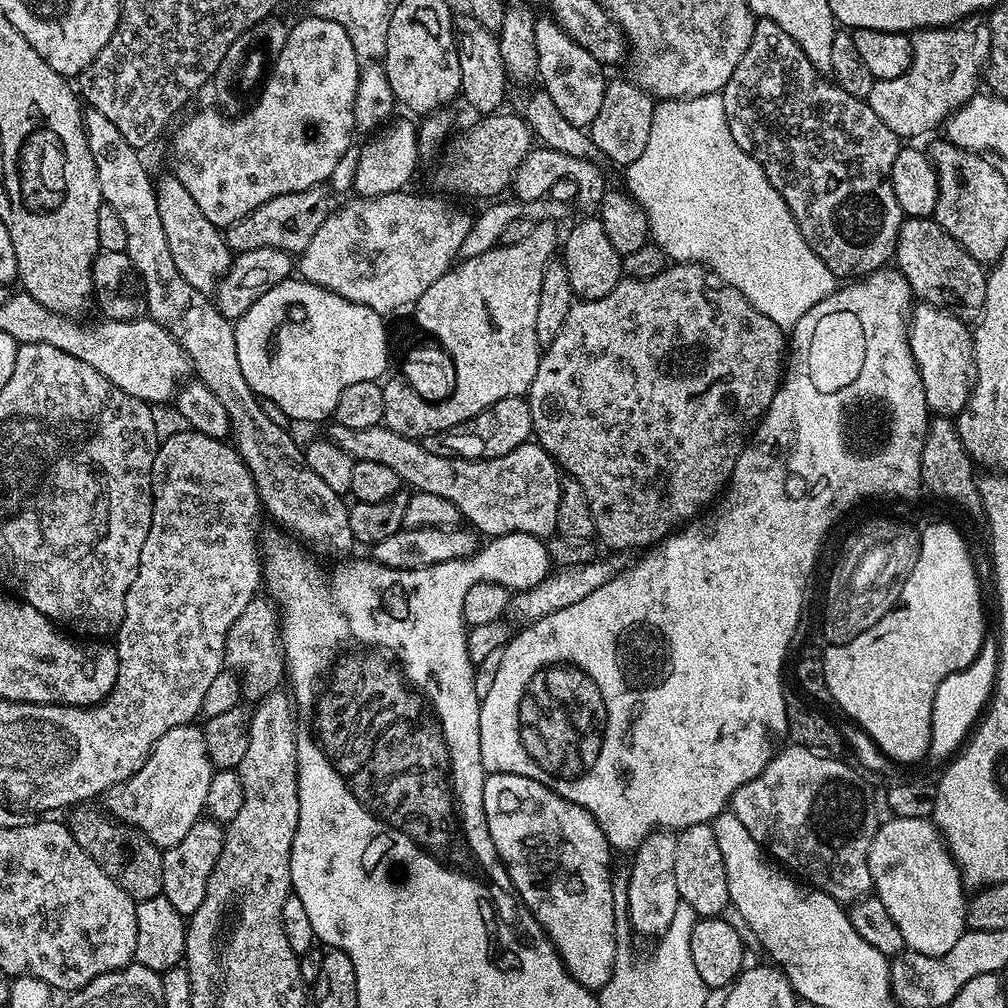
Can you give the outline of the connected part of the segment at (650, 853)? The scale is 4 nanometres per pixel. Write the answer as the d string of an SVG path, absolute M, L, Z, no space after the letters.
M657 830L651 832L648 837L638 845L631 857L632 869L626 872L628 877L628 922L633 933L640 936L652 936L659 938L670 924L674 914L682 906L678 894L678 882L674 882L674 850L676 849L676 837L671 831Z

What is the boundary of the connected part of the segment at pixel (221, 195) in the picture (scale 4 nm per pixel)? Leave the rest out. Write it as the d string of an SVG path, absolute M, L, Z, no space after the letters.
M313 14L306 16L305 20L298 21L296 25L293 23L289 27L286 42L275 53L276 65L273 66L272 73L269 74L268 81L265 82L264 89L260 92L260 101L252 109L248 108L243 114L226 119L223 112L210 106L205 112L194 113L176 132L176 141L172 144L172 156L176 159L174 175L182 182L182 186L186 186L186 190L190 190L190 198L194 198L194 202L198 202L198 210L202 210L202 214L206 214L206 218L210 218L210 222L214 222L216 227L221 230L227 229L229 224L238 222L246 214L258 210L258 206L262 206L262 202L270 202L270 198L278 198L278 194L290 194L298 190L312 188L315 184L328 182L331 178L331 171L334 170L338 160L342 158L342 154L348 148L353 147L352 134L354 135L356 122L352 111L355 108L356 90L360 84L361 61L356 57L355 48L350 42L349 35L338 22L332 22L330 18Z

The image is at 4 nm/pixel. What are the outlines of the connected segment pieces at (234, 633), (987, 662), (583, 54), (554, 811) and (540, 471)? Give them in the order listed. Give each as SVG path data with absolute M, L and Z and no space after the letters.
M267 599L251 600L242 610L226 636L224 662L229 669L238 670L242 677L245 701L259 702L285 683L284 650L280 646L280 614Z
M992 632L985 633L980 652L966 669L948 675L938 686L931 711L931 746L929 755L949 759L965 743L969 732L985 709L994 690L996 665L999 659L999 639Z
M551 18L536 21L536 41L538 42L538 73L542 88L550 94L554 105L562 112L566 121L574 126L587 129L598 118L598 109L604 97L605 69L570 34L566 34Z
M509 772L485 775L482 810L486 810L486 826L490 826L494 850L498 850L517 896L531 910L533 918L540 923L542 930L556 947L566 970L583 988L603 988L612 976L618 937L612 893L614 852L598 822L589 818L587 810L562 798L542 782L534 782L534 778Z
M337 423L331 427L330 438L342 446L353 461L382 462L382 466L390 466L409 489L446 498L477 533L485 532L485 537L521 532L548 538L556 532L562 472L548 451L535 442L518 446L510 450L510 454L495 456L492 460L457 460L454 456L434 454L426 450L421 441L394 434L394 430L385 428L383 423L357 432Z

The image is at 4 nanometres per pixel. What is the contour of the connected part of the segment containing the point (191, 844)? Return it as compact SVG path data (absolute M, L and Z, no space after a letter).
M201 818L190 826L189 832L174 846L163 849L162 858L162 894L186 918L192 917L194 910L202 906L202 898L206 898L206 882L210 882L210 874L222 854L224 845L224 828L222 824L211 818Z

